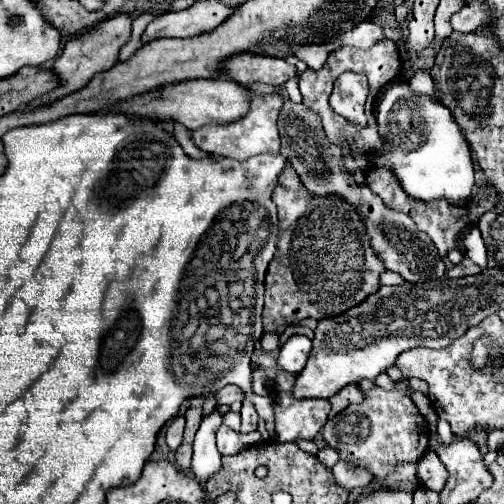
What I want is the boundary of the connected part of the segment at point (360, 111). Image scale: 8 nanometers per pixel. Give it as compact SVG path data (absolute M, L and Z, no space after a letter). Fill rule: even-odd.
M344 73L336 79L330 95L332 109L352 123L364 125L364 101L368 95L368 81L362 73Z

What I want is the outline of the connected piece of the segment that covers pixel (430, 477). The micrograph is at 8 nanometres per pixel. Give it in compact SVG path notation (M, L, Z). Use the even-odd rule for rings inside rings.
M426 451L426 455L418 463L418 477L420 477L422 485L432 491L440 491L444 487L446 475L448 473L446 473L444 465L440 463L440 459L436 457L436 453Z

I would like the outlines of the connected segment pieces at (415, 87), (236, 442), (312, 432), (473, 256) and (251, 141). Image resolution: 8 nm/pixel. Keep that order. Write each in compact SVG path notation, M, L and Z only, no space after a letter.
M418 71L418 73L410 79L410 89L412 89L416 95L426 95L426 97L430 97L430 99L436 101L434 83L432 83L430 73L426 73L426 71Z
M220 425L218 433L216 433L216 443L218 443L218 451L222 455L234 455L242 449L248 449L252 445L258 445L262 441L262 435L256 433L248 433L248 435L236 435L232 429L228 429L226 425Z
M278 371L274 383L278 399L274 403L274 433L276 443L294 443L298 439L314 439L328 419L330 405L310 405L310 399L296 399L292 395L294 373Z
M477 226L470 228L462 236L462 245L464 245L464 251L470 259L476 263L482 269L487 267L487 247L482 239L482 235Z
M278 93L252 95L252 109L248 111L248 117L244 117L244 121L236 121L232 125L204 125L192 131L192 141L210 155L230 157L236 161L246 161L260 153L276 155L280 151L280 137L276 129L280 105L282 105L282 97Z

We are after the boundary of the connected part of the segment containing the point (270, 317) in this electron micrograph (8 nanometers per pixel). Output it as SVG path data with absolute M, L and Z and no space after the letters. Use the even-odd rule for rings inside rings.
M286 165L286 171L280 175L280 185L272 195L272 201L278 207L280 231L278 231L278 249L266 273L266 305L264 305L264 331L274 333L284 323L298 323L302 319L326 319L336 317L348 311L352 305L358 305L380 287L380 273L384 271L382 261L368 247L368 235L364 235L364 225L360 215L340 201L340 197L314 197L306 199L306 189L300 185L296 171Z

